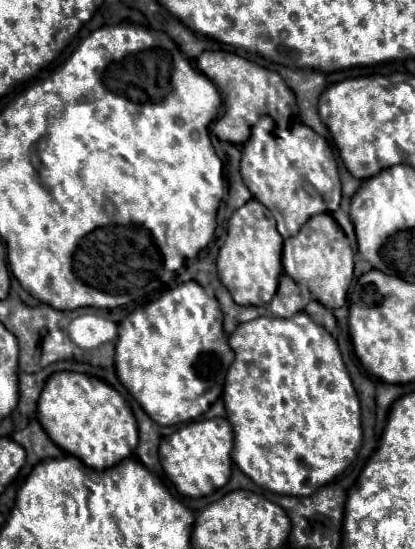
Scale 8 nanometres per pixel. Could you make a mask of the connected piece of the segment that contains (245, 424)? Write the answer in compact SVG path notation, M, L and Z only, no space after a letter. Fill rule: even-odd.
M297 313L291 319L257 317L241 323L229 335L229 347L235 359L227 371L223 403L235 433L235 465L259 487L283 495L311 495L341 475L361 447L361 409L331 333L307 313Z

